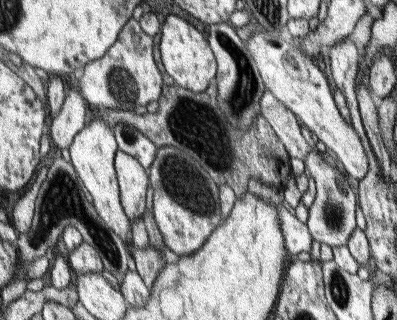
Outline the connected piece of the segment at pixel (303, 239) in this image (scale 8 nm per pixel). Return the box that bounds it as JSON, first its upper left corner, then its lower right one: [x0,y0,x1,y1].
[277,206,313,260]

